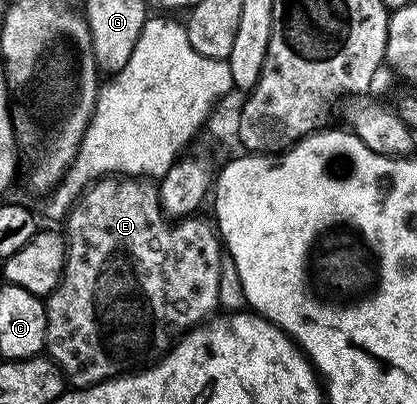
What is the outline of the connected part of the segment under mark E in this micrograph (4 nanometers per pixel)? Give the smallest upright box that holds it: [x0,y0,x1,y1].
[44,175,224,388]

